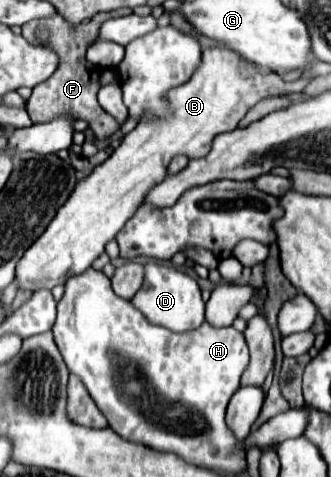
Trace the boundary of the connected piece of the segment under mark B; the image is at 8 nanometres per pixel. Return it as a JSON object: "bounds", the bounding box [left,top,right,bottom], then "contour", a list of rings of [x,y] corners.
{"bounds":[18,49,310,293],"contour":[[[230,49],[204,51],[200,67],[192,79],[180,87],[174,87],[166,95],[172,115],[164,121],[140,121],[102,165],[94,167],[86,179],[76,183],[72,195],[58,209],[44,235],[38,237],[18,261],[18,289],[32,293],[40,289],[54,289],[56,285],[64,285],[66,279],[84,273],[94,259],[102,255],[106,243],[112,241],[124,223],[136,213],[146,197],[146,191],[162,183],[174,155],[186,155],[188,159],[204,157],[210,151],[214,137],[234,131],[246,111],[260,99],[286,91],[304,91],[308,83],[310,79],[286,83],[276,73],[262,75],[262,71]]]}

